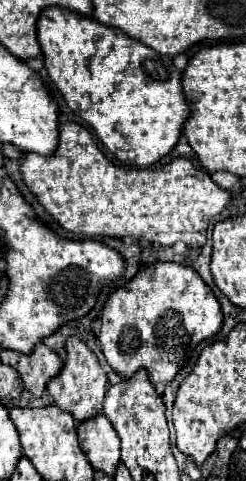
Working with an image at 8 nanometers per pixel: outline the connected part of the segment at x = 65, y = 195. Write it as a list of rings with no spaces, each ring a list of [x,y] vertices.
[[[60,123],[58,147],[52,155],[24,153],[20,175],[38,203],[66,231],[88,237],[132,237],[172,247],[178,241],[202,247],[208,221],[224,209],[230,195],[190,159],[178,157],[154,169],[114,165],[98,147],[88,129],[78,123]]]

